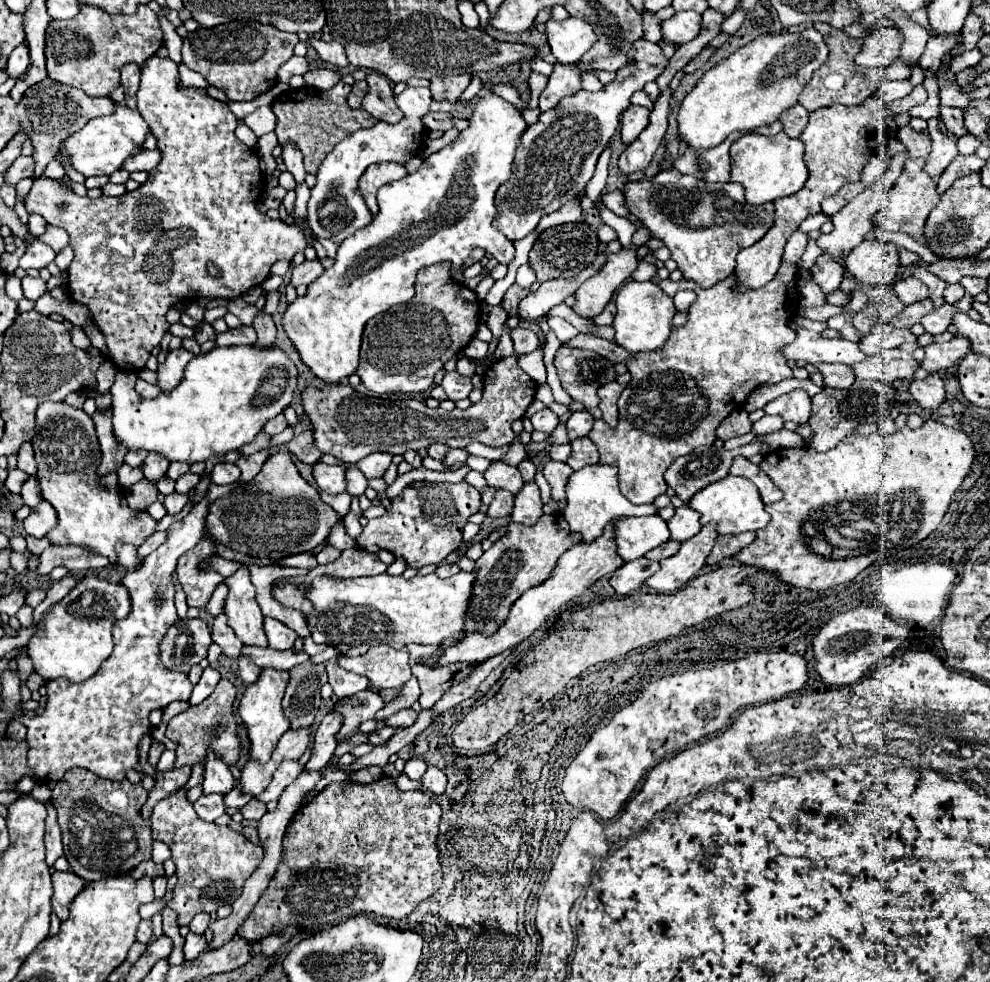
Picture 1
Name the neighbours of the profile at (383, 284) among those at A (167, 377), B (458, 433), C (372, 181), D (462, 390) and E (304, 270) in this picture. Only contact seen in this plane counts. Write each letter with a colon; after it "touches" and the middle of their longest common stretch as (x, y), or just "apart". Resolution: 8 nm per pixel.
A: apart
B: touches (334, 384)
C: touches (383, 185)
D: apart
E: touches (317, 278)

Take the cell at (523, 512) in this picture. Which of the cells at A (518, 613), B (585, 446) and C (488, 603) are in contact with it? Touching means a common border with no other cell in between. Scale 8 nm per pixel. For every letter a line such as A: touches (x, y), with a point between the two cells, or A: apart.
A: apart
B: apart
C: touches (525, 524)

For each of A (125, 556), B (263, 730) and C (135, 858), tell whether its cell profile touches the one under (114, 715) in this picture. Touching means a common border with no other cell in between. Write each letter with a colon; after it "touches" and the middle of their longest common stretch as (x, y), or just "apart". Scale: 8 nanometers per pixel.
A: touches (135, 568)
B: apart
C: touches (92, 772)

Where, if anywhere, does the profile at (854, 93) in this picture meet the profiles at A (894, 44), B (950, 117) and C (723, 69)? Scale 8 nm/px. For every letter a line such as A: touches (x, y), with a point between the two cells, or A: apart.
A: touches (862, 65)
B: apart
C: touches (820, 65)

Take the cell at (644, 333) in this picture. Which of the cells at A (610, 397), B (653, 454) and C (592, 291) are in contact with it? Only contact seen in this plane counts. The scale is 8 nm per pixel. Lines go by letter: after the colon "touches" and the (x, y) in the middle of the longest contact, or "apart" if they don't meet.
A: apart
B: touches (657, 348)
C: touches (617, 290)

